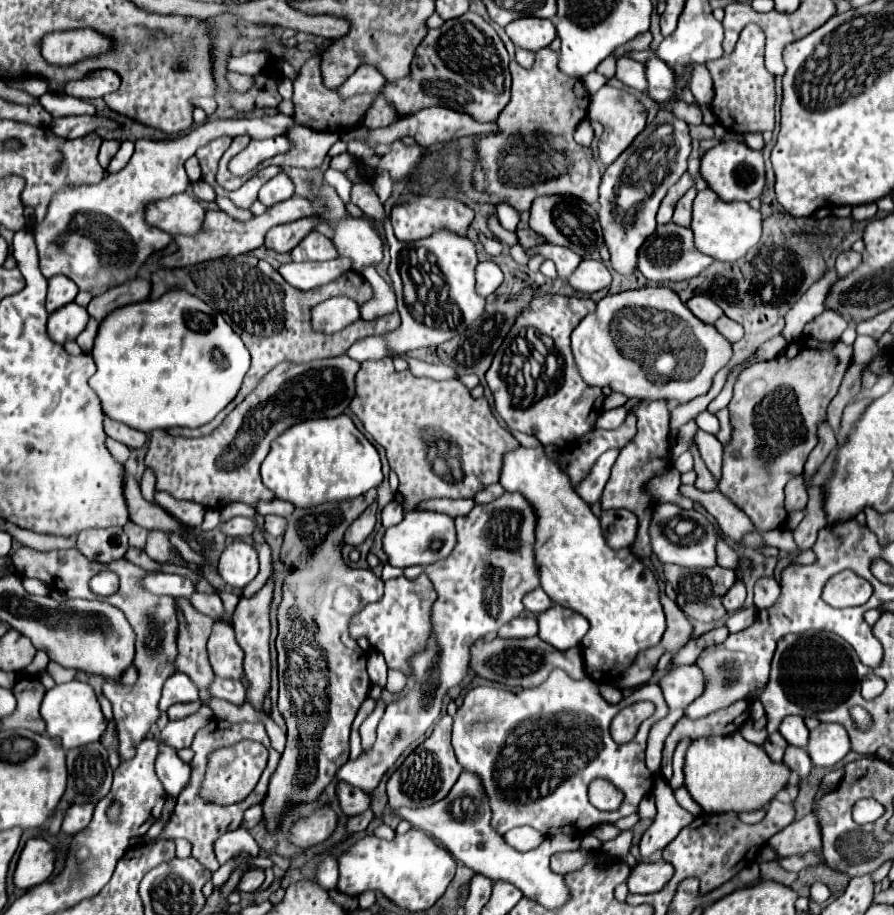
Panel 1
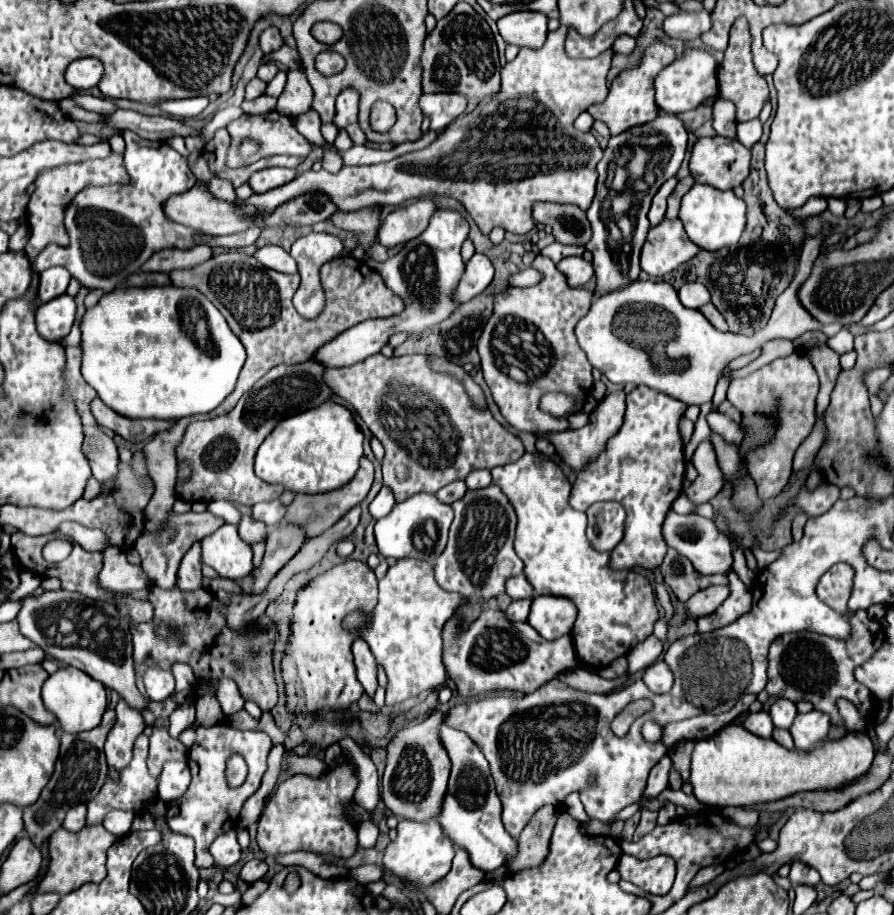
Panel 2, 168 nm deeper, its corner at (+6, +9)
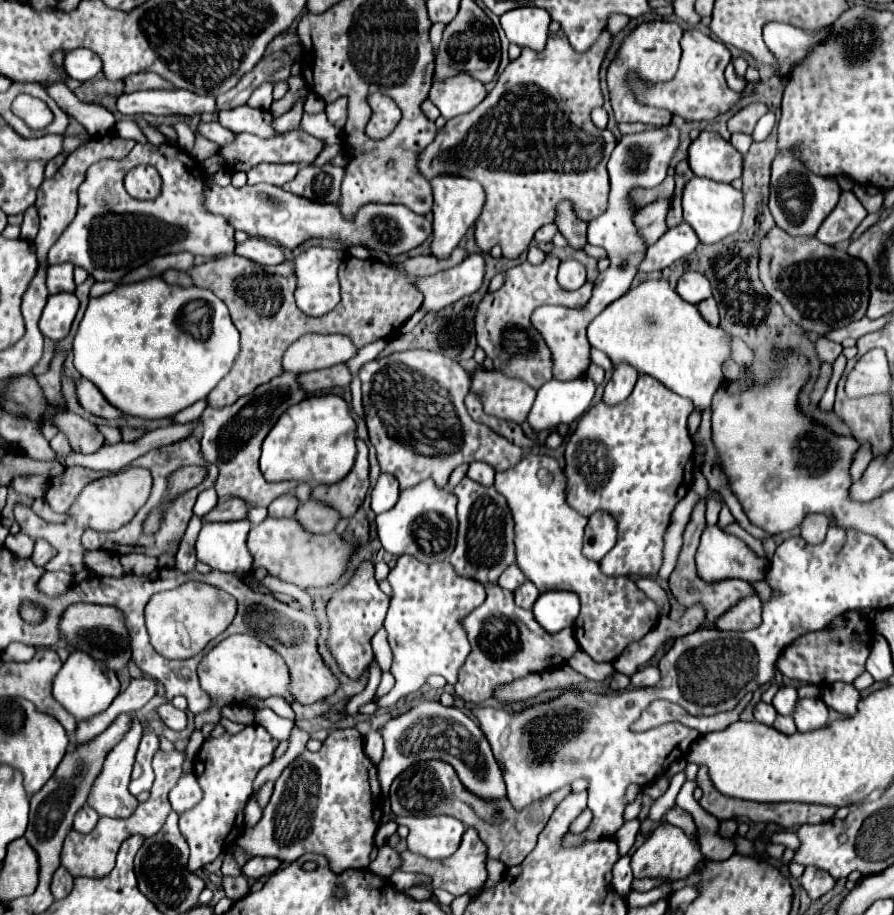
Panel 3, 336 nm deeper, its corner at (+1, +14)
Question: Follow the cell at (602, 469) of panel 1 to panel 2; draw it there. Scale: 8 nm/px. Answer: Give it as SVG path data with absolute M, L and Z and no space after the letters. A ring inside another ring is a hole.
M614 391L614 393L608 393L596 405L596 409L588 417L588 423L582 429L576 429L576 431L560 431L560 433L547 433L537 436L537 438L546 437L548 441L552 441L552 445L564 457L564 461L572 467L572 471L578 473L592 457L596 457L604 449L606 441L620 429L622 417L624 417L624 409L626 409L626 393L624 391Z

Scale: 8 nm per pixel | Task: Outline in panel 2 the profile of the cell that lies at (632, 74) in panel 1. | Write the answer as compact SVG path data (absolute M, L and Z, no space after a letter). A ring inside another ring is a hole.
M618 37L618 39L614 41L614 45L612 45L612 49L614 49L616 53L624 53L624 55L630 55L634 47L636 47L634 37Z

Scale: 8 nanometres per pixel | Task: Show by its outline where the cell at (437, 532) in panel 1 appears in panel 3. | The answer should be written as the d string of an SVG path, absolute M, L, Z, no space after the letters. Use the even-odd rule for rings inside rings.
M423 480L421 484L417 484L417 488L401 492L399 502L389 512L377 516L377 534L383 548L393 556L411 554L421 562L447 560L455 548L457 538L455 506L455 494L437 488L433 480Z

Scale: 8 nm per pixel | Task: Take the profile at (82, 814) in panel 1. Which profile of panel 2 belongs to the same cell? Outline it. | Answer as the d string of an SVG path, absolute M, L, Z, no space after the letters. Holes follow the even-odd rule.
M80 803L80 805L76 805L76 807L72 807L68 811L68 815L64 819L64 829L76 833L76 831L80 831L84 827L86 827L86 805Z

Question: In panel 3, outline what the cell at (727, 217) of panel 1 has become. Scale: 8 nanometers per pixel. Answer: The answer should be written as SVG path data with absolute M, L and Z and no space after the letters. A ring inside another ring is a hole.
M695 176L683 190L683 220L695 230L703 244L717 244L739 230L743 220L743 194L731 184Z

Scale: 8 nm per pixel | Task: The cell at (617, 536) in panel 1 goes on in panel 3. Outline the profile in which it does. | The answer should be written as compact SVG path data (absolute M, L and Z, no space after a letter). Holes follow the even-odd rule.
M605 510L595 512L585 528L585 546L583 546L585 556L599 562L615 546L615 542L617 542L617 520Z

